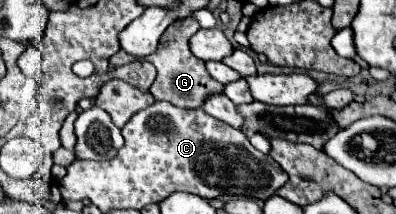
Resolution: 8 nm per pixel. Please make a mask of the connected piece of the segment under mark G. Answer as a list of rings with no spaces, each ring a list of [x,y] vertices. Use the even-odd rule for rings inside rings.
[[[182,18],[182,20],[176,20],[172,26],[166,28],[166,32],[162,34],[160,38],[160,46],[156,48],[154,54],[150,54],[150,64],[154,64],[158,76],[154,80],[154,84],[150,86],[150,94],[156,98],[156,100],[166,100],[166,102],[172,102],[174,106],[180,106],[180,108],[200,108],[204,98],[212,92],[222,92],[222,84],[214,82],[206,68],[204,68],[204,60],[196,58],[190,48],[188,48],[188,40],[192,38],[192,34],[196,34],[200,30],[198,22],[194,18]]]

